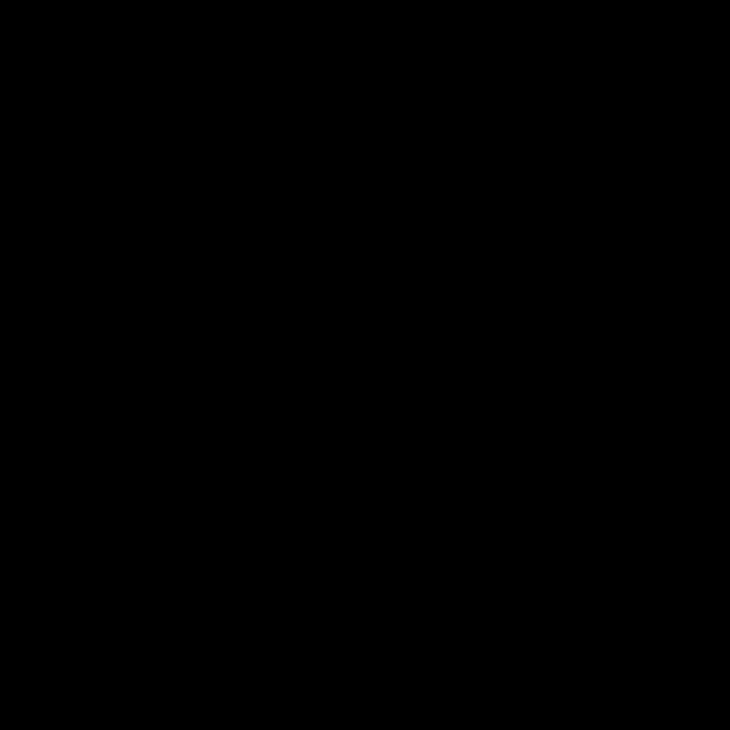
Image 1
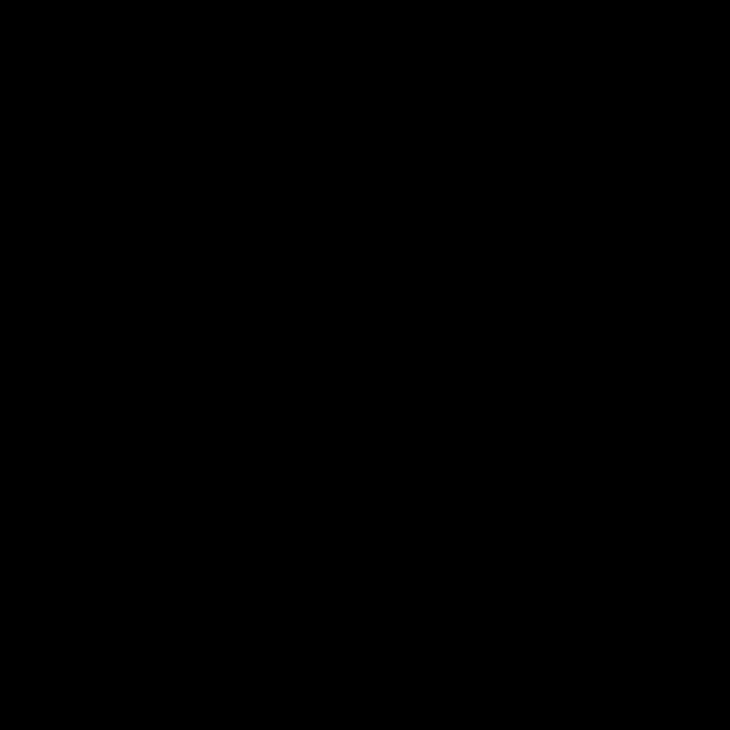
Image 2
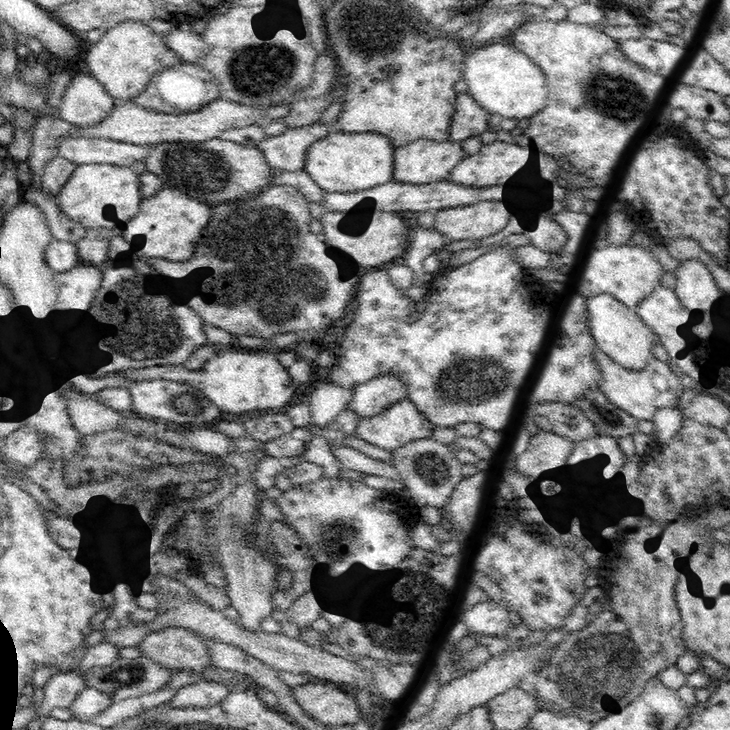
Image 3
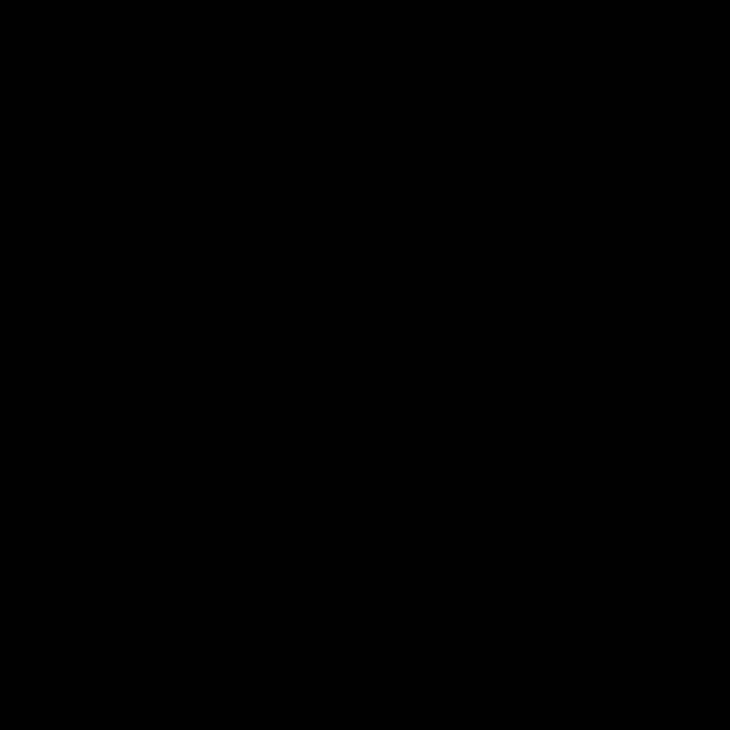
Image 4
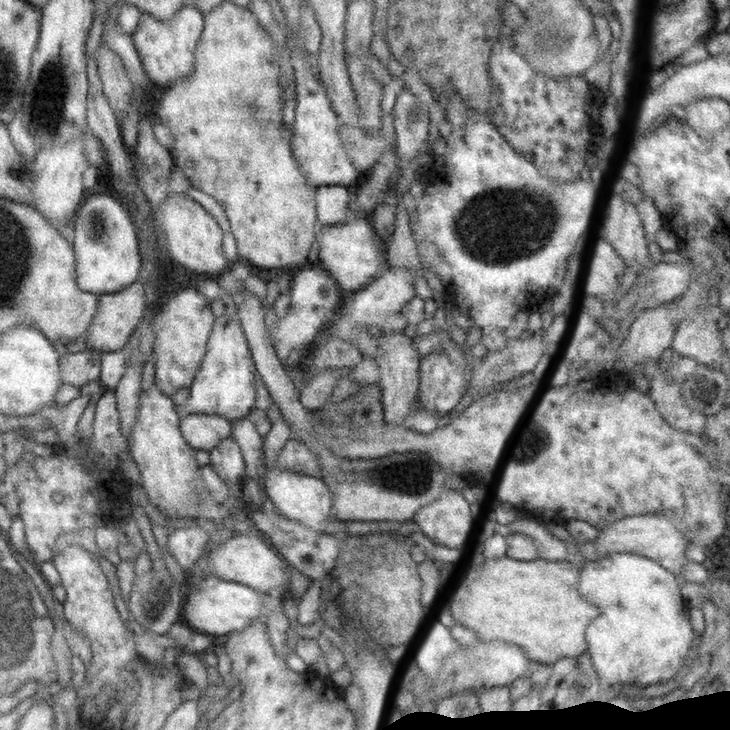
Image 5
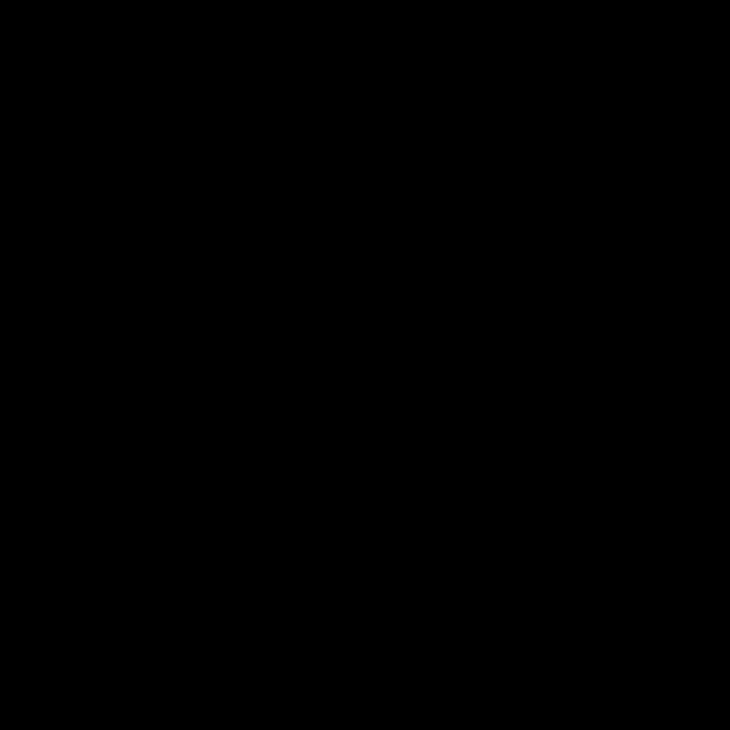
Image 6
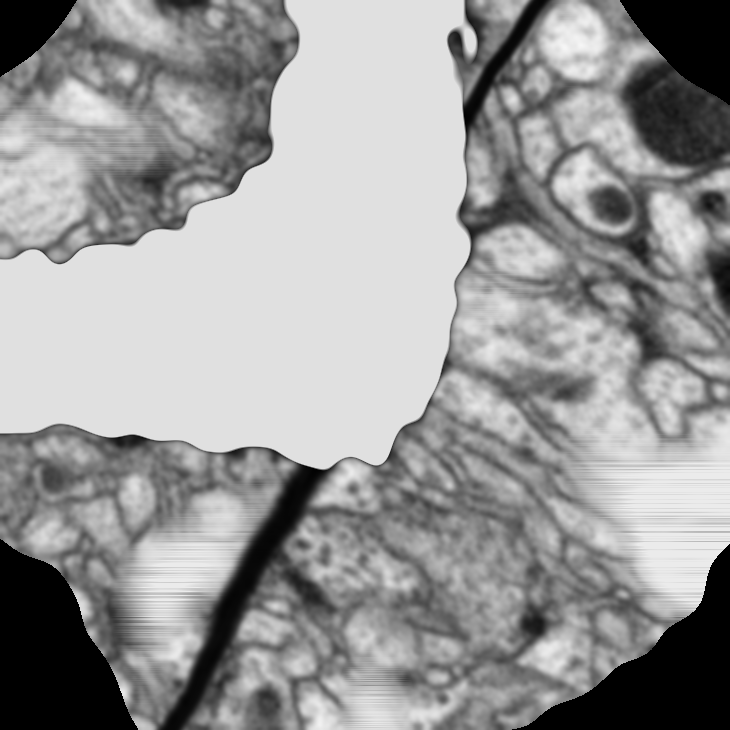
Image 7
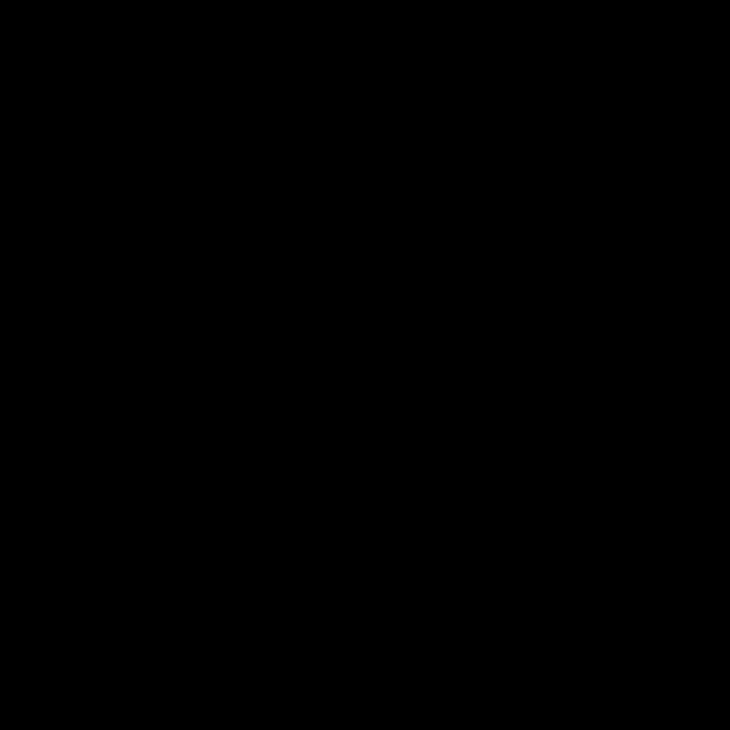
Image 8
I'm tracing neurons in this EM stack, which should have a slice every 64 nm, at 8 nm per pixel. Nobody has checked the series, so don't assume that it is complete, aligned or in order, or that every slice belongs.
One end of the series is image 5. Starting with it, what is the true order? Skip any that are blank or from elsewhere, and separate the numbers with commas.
5, 7, 3

